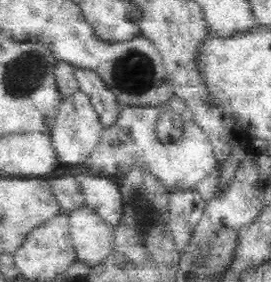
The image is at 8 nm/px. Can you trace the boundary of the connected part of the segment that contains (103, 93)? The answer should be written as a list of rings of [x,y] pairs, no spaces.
[[[70,64],[70,74],[74,75],[78,90],[86,93],[98,115],[102,132],[113,130],[122,105],[117,101],[115,93],[92,69],[78,64]]]

